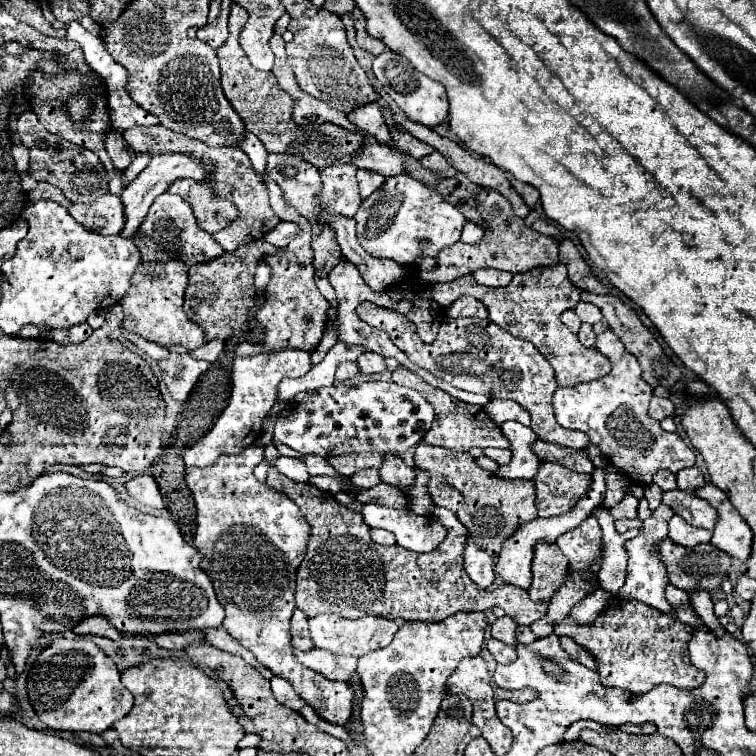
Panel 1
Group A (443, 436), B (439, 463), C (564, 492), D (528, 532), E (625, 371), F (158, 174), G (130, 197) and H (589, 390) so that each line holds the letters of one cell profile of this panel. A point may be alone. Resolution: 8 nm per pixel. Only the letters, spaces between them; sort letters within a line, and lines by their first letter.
A
B
C
D
E H
F G

